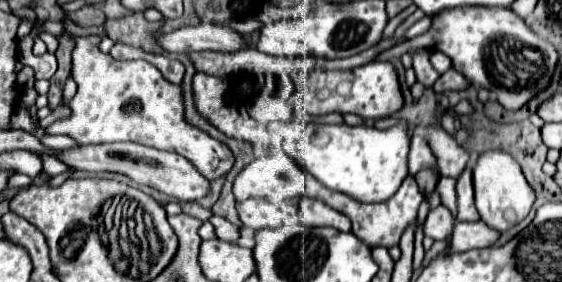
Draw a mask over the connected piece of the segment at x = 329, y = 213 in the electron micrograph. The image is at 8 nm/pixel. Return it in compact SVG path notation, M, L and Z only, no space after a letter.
M301 197L301 209L299 209L299 221L307 227L335 227L339 231L351 231L351 221L333 207L327 207L327 203L319 199L307 199Z

